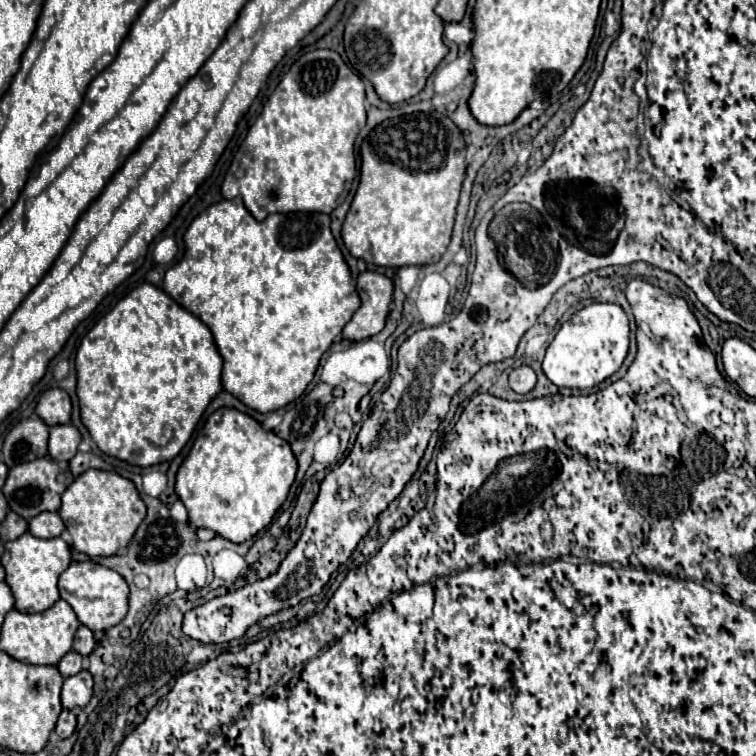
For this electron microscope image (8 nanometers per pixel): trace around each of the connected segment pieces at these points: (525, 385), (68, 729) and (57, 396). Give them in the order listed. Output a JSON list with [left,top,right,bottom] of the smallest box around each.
[[508,365,536,393],[54,709,76,739],[36,389,72,425]]

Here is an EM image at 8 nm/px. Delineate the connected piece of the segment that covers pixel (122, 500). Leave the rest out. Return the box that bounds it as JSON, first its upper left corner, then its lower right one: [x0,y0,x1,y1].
[58,469,146,557]

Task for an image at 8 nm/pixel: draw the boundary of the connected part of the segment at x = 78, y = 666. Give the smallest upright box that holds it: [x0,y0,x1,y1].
[58,651,82,677]

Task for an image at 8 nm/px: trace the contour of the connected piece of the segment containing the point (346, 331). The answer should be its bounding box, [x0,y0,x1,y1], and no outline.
[342,271,392,341]

